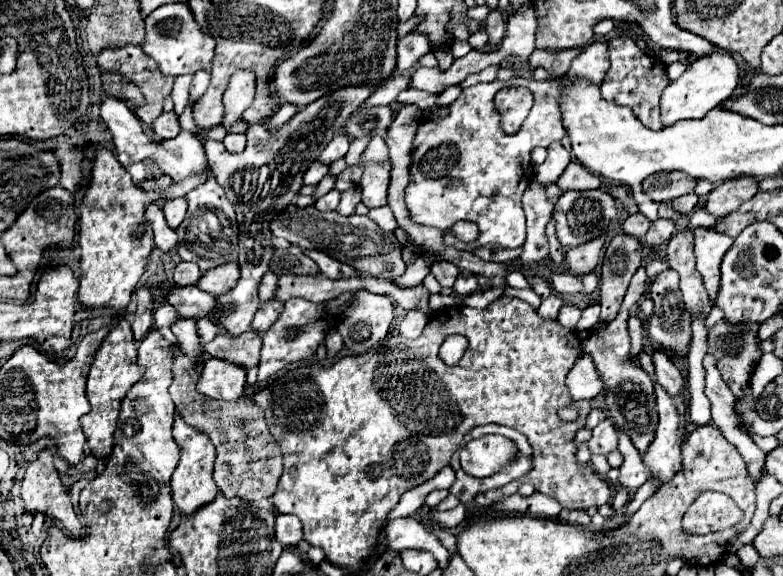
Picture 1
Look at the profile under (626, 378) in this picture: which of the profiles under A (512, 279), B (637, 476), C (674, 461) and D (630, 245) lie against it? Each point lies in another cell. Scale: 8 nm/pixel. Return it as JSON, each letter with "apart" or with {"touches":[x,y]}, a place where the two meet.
{"A":"apart","B":{"touches":[629,439]},"C":{"touches":[656,422]},"D":{"touches":[609,321]}}

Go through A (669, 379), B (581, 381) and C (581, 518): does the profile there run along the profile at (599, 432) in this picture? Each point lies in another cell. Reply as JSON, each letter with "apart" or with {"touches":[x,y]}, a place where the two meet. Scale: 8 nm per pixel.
{"A":"apart","B":"apart","C":"apart"}

